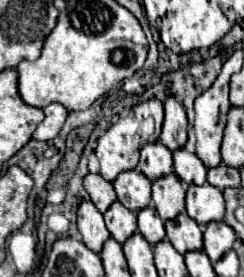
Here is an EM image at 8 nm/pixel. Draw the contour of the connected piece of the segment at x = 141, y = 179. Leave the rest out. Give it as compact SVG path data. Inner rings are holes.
M137 169L123 171L113 181L117 201L121 201L131 211L139 211L151 201L151 181Z

